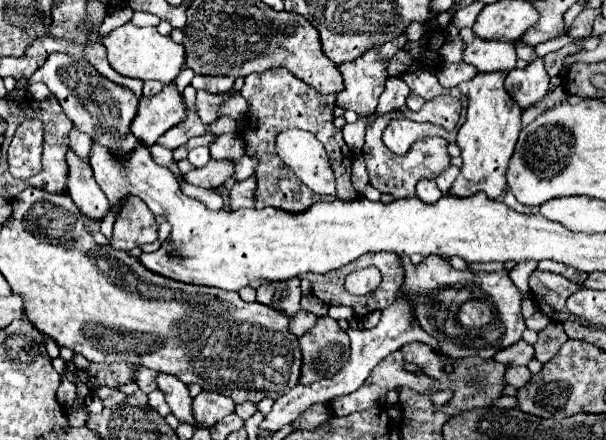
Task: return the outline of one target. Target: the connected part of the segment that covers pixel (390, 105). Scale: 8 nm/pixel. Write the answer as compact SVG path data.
M390 76L386 80L386 90L380 96L380 106L378 106L380 114L388 114L388 112L402 108L406 104L408 94L410 94L410 90L402 82L402 76Z

